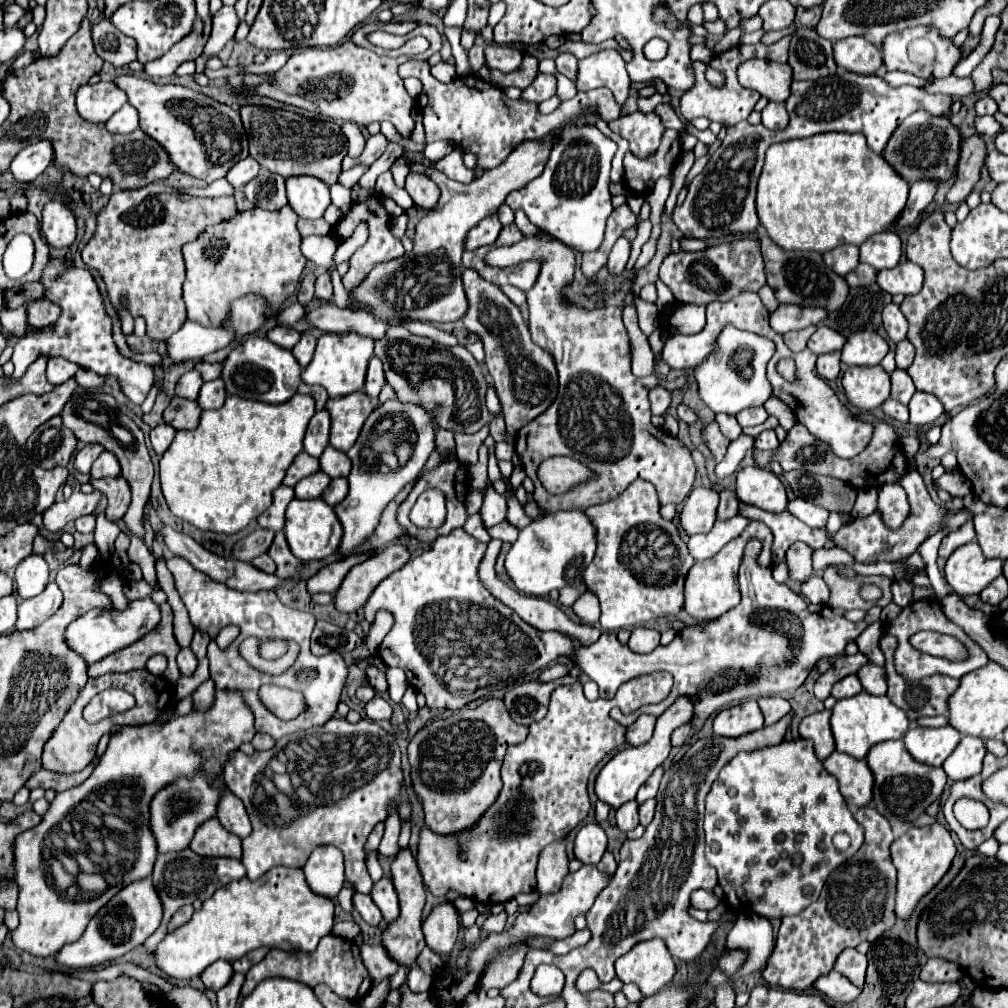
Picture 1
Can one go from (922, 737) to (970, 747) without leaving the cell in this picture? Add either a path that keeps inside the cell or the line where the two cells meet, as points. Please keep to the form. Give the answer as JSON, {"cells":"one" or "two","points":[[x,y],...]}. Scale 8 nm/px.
{"cells":"two","points":[[942,767],[943,762],[947,760],[947,758],[953,753],[953,750],[955,750],[955,748],[959,745],[962,735]]}

